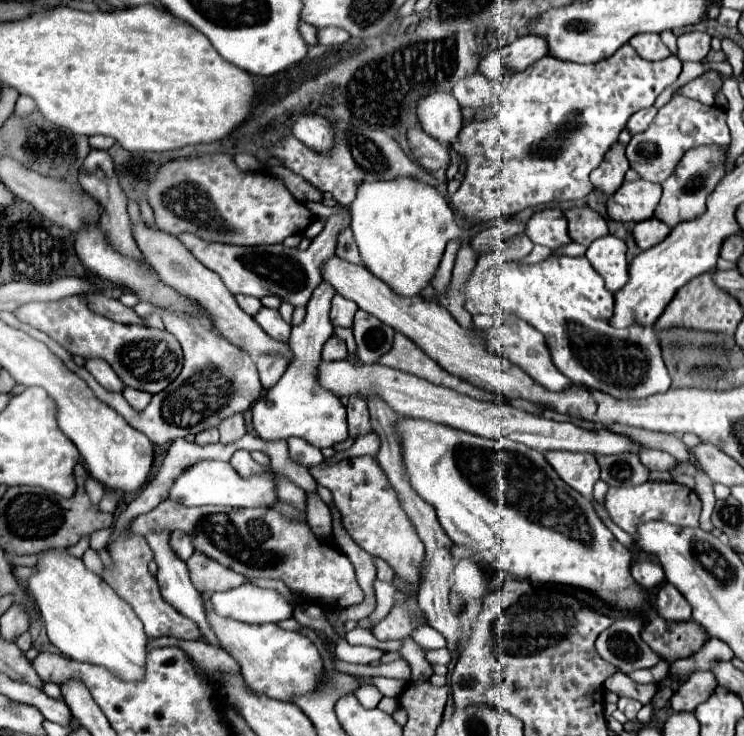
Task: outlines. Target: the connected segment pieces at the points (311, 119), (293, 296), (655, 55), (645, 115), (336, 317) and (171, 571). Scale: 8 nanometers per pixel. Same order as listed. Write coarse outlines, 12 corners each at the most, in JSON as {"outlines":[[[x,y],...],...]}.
{"outlines":[[[304,115],[292,133],[316,153],[334,149],[334,129],[324,117]],[[348,213],[306,251],[178,239],[230,293],[307,305]],[[638,33],[630,45],[642,59],[662,61],[672,55],[658,33]],[[656,107],[640,109],[630,117],[630,135],[646,131],[658,113]],[[334,295],[332,325],[352,327],[358,305],[342,295]],[[170,533],[146,537],[158,563],[160,593],[214,637],[186,563],[170,549]]]}

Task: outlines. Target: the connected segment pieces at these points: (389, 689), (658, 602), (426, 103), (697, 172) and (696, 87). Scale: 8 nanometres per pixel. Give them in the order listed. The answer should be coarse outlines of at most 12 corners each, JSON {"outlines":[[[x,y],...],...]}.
{"outlines":[[[374,677],[372,683],[386,697],[398,697],[404,683],[398,679]],[[670,583],[658,591],[654,607],[666,621],[690,621],[692,607]],[[452,93],[418,101],[418,121],[428,135],[450,145],[462,127]],[[690,149],[654,211],[676,227],[698,217],[724,177],[726,149]],[[710,69],[688,81],[676,93],[704,105],[714,105],[720,73]]]}

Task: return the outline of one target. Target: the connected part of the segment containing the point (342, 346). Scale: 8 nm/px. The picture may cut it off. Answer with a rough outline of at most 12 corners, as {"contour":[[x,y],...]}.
{"contour":[[338,335],[324,343],[322,359],[348,357],[346,343]]}

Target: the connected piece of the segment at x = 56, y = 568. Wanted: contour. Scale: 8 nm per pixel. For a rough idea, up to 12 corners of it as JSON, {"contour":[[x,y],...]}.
{"contour":[[42,551],[26,581],[48,639],[126,681],[148,637],[82,559]]}

